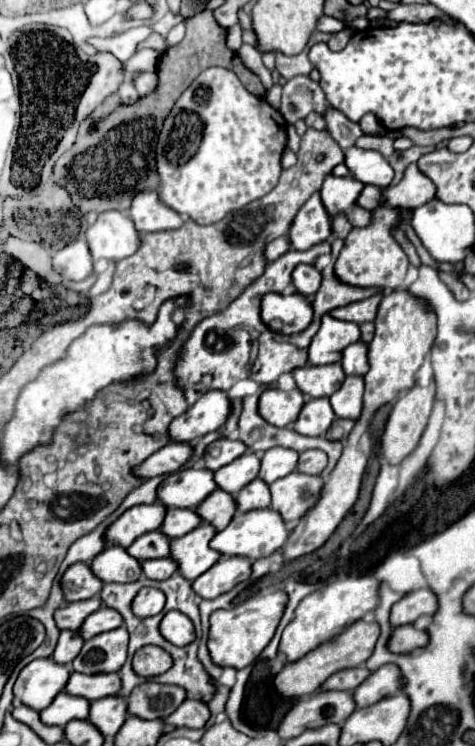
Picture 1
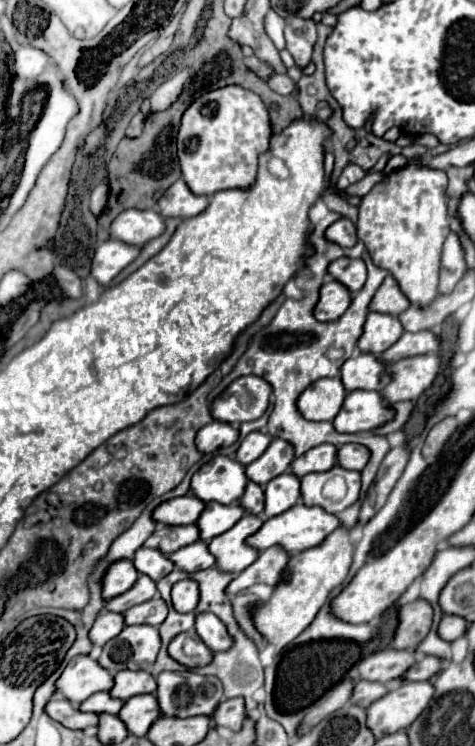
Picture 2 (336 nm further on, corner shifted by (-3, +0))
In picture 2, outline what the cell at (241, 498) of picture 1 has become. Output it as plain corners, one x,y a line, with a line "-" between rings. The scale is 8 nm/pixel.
282,473
264,487
264,515
274,517
290,509
300,499
300,479
292,473

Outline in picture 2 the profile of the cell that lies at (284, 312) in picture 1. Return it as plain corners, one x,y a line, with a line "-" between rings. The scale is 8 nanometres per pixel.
330,281
320,287
320,297
314,307
314,317
318,321
334,321
348,309
348,305
350,305
348,289
338,281

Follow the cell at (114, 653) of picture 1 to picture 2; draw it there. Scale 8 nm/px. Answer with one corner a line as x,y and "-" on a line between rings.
134,625
124,627
114,639
110,639
98,663
110,673
122,669
142,669
148,671
154,665
154,659
160,649
158,629
152,625

